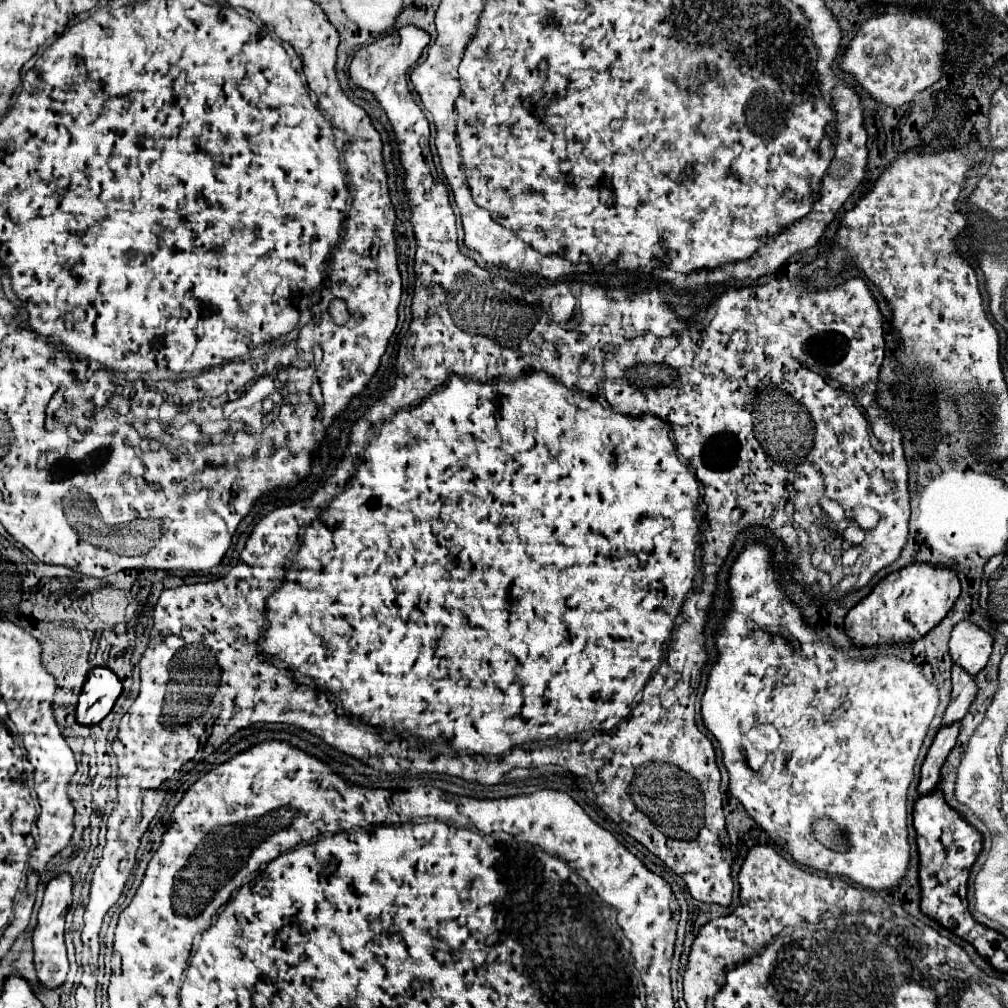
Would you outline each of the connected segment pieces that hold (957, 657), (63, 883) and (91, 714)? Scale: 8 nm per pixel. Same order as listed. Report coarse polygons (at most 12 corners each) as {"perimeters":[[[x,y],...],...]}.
{"perimeters":[[[969,620],[953,628],[949,656],[975,676],[987,666],[993,636]],[[69,874],[47,884],[33,930],[37,980],[49,990],[69,972],[63,926]],[[93,668],[83,684],[75,718],[97,724],[121,694],[109,668]]]}

